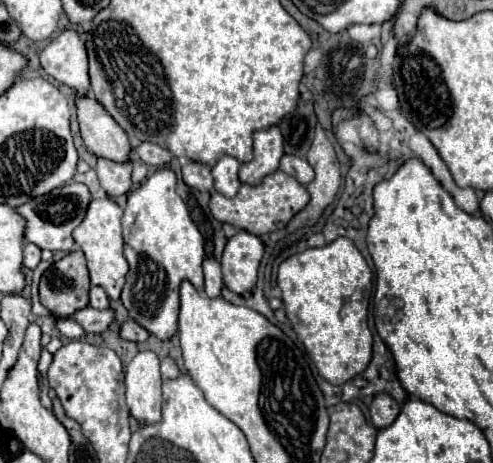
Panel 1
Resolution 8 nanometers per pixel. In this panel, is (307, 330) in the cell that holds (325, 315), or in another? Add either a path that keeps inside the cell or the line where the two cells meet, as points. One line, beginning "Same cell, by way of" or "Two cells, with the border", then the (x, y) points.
Same cell, by way of (318, 323)

